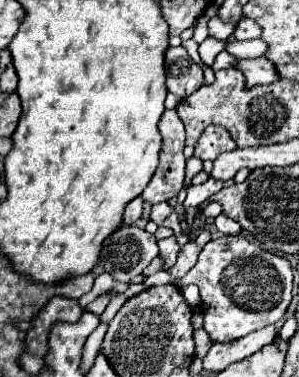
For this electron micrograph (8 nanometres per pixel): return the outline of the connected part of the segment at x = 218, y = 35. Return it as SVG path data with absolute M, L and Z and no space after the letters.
M214 16L208 22L208 32L216 40L228 40L228 36L234 34L234 26L238 26L238 22L224 22L218 16Z

